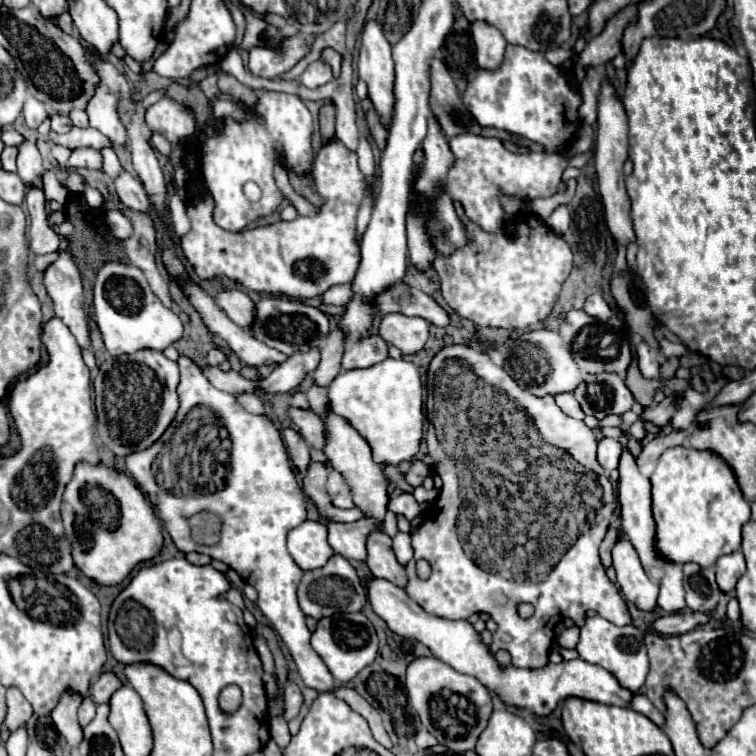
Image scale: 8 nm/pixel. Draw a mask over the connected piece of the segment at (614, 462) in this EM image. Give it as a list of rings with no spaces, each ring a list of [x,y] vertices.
[[[602,438],[598,442],[598,462],[600,462],[600,466],[606,472],[618,468],[618,460],[620,460],[622,450],[624,450],[624,446],[620,444],[618,438]]]

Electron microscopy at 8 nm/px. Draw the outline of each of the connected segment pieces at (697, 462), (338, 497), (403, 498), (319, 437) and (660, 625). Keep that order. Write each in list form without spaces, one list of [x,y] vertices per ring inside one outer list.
[[[686,446],[668,448],[652,474],[652,514],[656,520],[656,548],[658,552],[676,562],[696,562],[700,566],[714,566],[714,562],[724,556],[740,550],[740,530],[750,520],[750,502],[744,498],[734,470],[714,454],[714,450],[694,450]]]
[[[336,470],[330,472],[328,482],[326,482],[326,490],[328,490],[330,500],[334,502],[334,506],[338,506],[338,508],[354,508],[350,488],[348,488],[346,480],[342,478],[342,474],[338,474]]]
[[[400,494],[398,498],[390,500],[388,508],[396,514],[402,514],[406,520],[412,520],[414,516],[420,514],[420,506],[418,506],[418,502],[414,500],[412,494]]]
[[[290,408],[290,418],[298,426],[298,432],[302,434],[302,438],[312,448],[322,450],[326,446],[326,422],[322,422],[320,416],[316,416],[312,410]]]
[[[676,612],[666,614],[654,622],[654,630],[666,636],[678,636],[686,634],[698,626],[704,626],[710,622],[710,614],[694,614],[694,612]]]

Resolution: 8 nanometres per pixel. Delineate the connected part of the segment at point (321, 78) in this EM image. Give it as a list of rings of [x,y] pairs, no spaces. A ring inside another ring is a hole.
[[[322,60],[312,62],[312,64],[304,70],[304,74],[302,74],[302,84],[304,84],[306,88],[316,88],[316,86],[322,86],[322,84],[326,84],[326,82],[330,82],[330,80],[332,80],[332,70],[330,70],[330,66],[328,66],[326,62],[322,62]]]

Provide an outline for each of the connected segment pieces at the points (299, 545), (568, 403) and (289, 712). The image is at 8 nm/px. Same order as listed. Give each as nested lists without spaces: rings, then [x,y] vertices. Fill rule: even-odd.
[[[314,520],[302,522],[288,534],[288,550],[302,570],[320,568],[334,554],[326,536],[326,524]]]
[[[556,394],[554,400],[556,400],[556,406],[558,406],[564,414],[568,414],[568,416],[572,416],[572,418],[578,418],[578,420],[584,418],[582,408],[580,408],[580,404],[576,402],[576,398],[574,398],[572,394]]]
[[[288,682],[284,688],[284,712],[282,712],[284,720],[290,722],[292,718],[296,718],[300,712],[300,706],[302,706],[302,692],[296,684]]]

